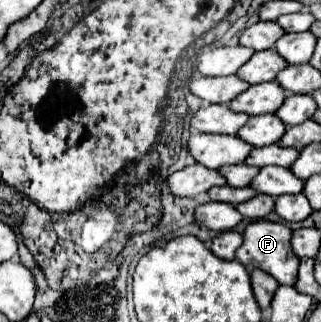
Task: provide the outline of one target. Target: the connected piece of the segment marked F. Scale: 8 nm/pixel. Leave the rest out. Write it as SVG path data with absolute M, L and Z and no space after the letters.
M253 221L245 229L245 241L237 249L237 261L241 261L247 269L263 269L265 273L273 275L281 285L295 285L297 279L297 267L299 259L291 251L291 229L283 223L271 223L271 221Z

